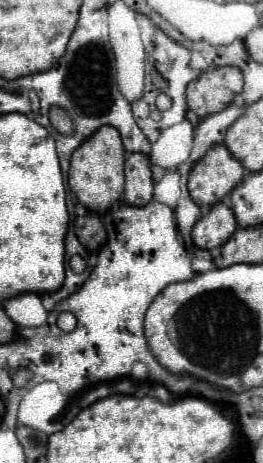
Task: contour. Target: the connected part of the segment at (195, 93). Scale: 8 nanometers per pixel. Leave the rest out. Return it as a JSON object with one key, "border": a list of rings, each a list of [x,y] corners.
{"border":[[[213,67],[187,85],[187,105],[199,117],[225,109],[243,89],[239,67]]]}

